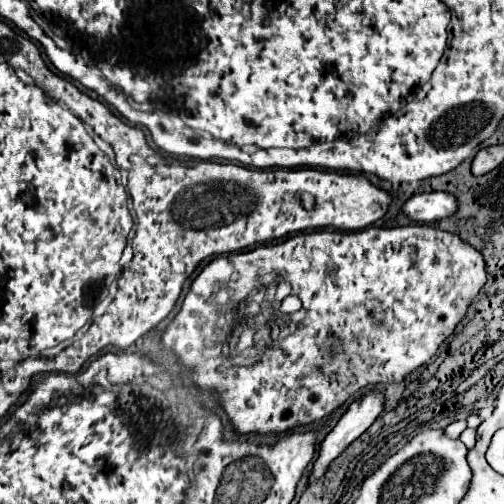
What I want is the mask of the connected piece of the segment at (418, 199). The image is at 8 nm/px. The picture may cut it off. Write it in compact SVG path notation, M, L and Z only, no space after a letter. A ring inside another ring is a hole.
M448 192L416 194L404 204L404 214L416 222L438 222L458 212L456 196Z

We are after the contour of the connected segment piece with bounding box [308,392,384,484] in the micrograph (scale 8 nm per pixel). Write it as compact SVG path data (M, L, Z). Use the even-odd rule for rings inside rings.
M370 392L348 406L348 410L332 428L332 432L322 440L312 474L308 476L308 484L322 478L328 466L332 464L332 460L338 458L360 434L364 434L372 426L372 422L384 410L382 404L384 404L384 398L378 392Z

